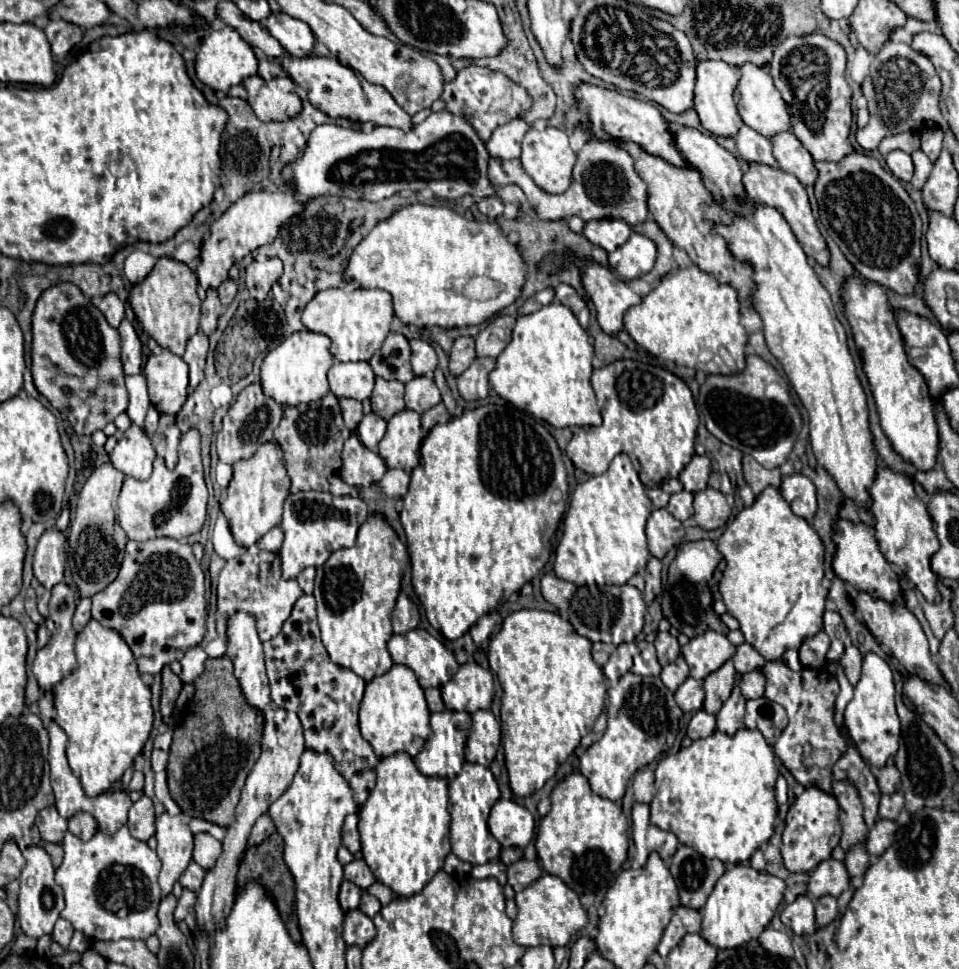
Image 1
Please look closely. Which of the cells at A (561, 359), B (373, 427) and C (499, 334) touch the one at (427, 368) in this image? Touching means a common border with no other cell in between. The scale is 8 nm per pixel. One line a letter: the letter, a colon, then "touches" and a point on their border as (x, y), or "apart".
A: apart
B: apart
C: apart

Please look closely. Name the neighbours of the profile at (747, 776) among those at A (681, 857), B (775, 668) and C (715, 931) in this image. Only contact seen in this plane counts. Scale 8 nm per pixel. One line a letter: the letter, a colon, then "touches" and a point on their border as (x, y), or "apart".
A: touches (702, 854)
B: touches (774, 753)
C: touches (738, 863)

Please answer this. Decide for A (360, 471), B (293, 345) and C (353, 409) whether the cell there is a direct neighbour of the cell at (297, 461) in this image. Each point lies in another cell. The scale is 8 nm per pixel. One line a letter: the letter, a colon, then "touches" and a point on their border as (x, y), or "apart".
A: touches (341, 464)
B: touches (307, 403)
C: touches (342, 417)

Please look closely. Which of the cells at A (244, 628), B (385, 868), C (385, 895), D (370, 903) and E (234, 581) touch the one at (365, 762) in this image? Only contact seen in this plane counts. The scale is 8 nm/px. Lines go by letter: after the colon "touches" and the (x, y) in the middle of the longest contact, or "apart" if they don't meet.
A: touches (265, 671)
B: touches (374, 785)
C: apart
D: apart
E: touches (285, 620)

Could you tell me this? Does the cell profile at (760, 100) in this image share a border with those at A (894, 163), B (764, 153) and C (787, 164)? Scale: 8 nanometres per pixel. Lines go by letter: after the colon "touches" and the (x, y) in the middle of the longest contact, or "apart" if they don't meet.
A: apart
B: touches (756, 131)
C: touches (780, 132)

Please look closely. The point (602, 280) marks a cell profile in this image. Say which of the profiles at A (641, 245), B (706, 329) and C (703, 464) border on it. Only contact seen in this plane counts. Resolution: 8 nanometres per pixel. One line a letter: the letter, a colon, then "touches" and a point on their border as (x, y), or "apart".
A: touches (616, 275)
B: touches (627, 310)
C: apart

